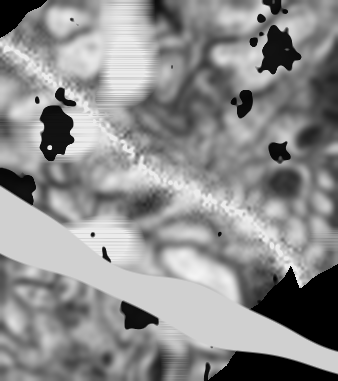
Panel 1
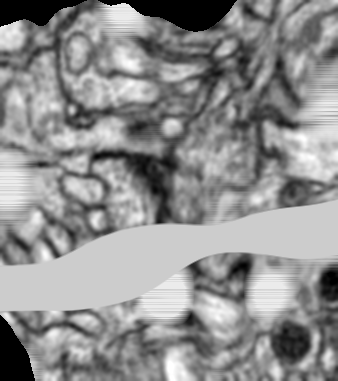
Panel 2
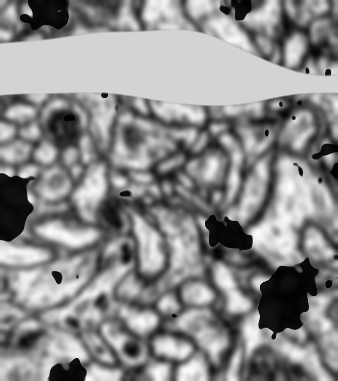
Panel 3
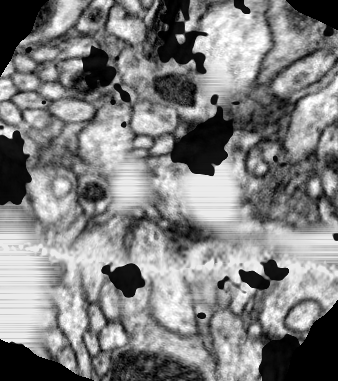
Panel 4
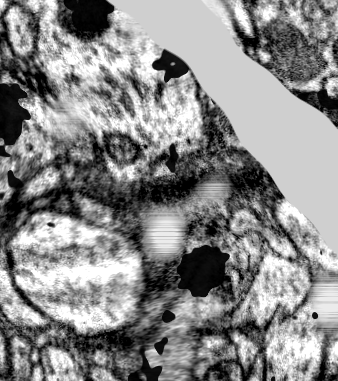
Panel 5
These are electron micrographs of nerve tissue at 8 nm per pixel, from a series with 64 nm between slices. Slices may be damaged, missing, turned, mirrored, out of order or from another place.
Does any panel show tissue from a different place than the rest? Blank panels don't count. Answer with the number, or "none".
5

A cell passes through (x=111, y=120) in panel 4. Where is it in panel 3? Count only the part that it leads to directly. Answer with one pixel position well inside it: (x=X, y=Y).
(x=153, y=255)

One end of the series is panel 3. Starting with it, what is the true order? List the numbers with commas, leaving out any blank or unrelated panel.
3, 1, 2, 4

